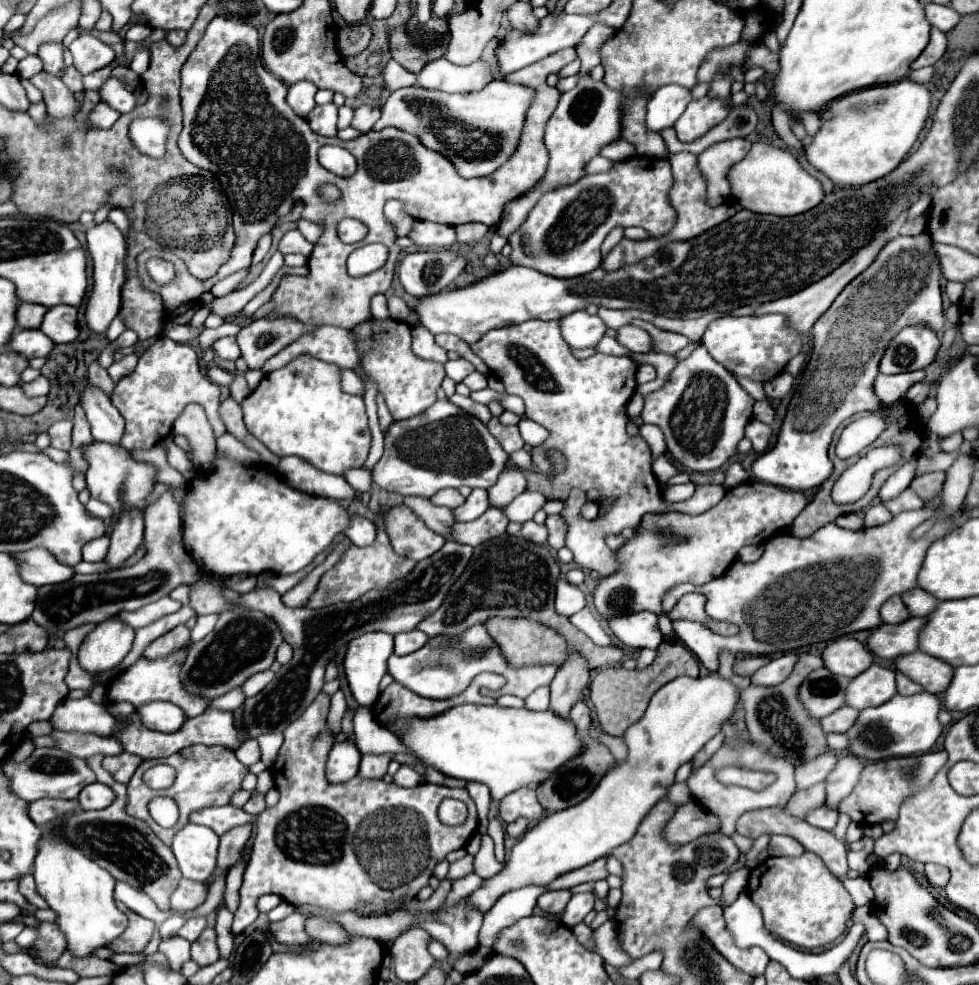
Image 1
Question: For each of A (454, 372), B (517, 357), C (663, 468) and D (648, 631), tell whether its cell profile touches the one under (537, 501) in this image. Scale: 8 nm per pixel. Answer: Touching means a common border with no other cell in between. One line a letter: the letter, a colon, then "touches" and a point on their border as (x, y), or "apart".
A: apart
B: touches (538, 490)
C: apart
D: apart

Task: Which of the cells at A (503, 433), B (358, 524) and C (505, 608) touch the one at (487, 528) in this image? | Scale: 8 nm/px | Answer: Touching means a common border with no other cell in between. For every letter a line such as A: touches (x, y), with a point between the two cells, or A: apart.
A: apart
B: apart
C: touches (489, 539)

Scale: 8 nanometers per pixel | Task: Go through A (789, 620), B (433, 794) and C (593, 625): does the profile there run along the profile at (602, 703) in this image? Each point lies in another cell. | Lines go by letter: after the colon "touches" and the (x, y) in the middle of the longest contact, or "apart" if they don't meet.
A: touches (691, 651)
B: apart
C: apart

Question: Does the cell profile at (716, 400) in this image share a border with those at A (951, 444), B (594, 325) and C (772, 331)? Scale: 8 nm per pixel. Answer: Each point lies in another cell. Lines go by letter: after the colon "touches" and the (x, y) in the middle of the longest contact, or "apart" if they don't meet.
A: apart
B: apart
C: touches (716, 360)

